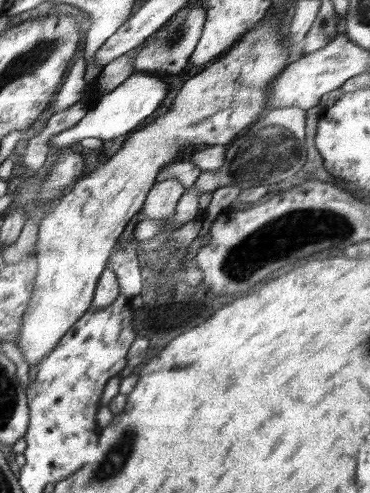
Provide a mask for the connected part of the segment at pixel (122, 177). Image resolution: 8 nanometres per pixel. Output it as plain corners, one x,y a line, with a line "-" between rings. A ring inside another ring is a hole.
275,16
265,19
272,20
256,25
249,32
241,34
225,56
186,80
165,114
157,117
145,128
134,130
135,134
129,136
119,150
112,152
112,157
107,163
77,180
71,190
50,207
49,213
37,229
38,239
35,250
37,275
17,335
19,338
17,348
23,353
23,360
27,362
29,369
41,365
57,342
65,336
66,331
91,307
95,287
105,270
117,239
123,234
123,229
129,220
142,210
147,192
157,182
156,176
159,175
161,168
175,162
175,157
181,152
185,154
187,148
199,149
202,144
228,145
241,130
257,122
257,119
267,112
265,103
267,103
269,83
283,72
291,60
287,58
289,48
282,42
284,37
280,33
280,27
277,26
279,20
276,20

